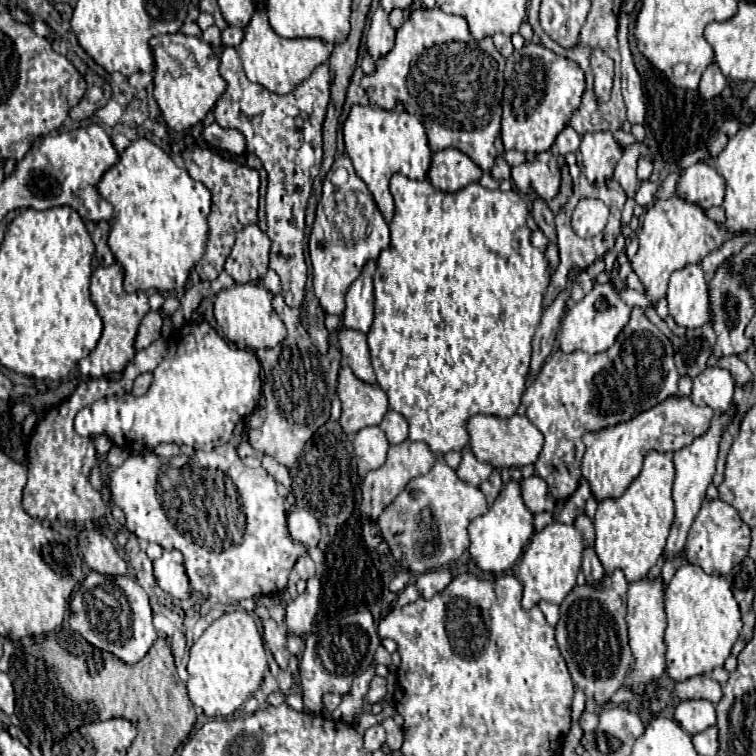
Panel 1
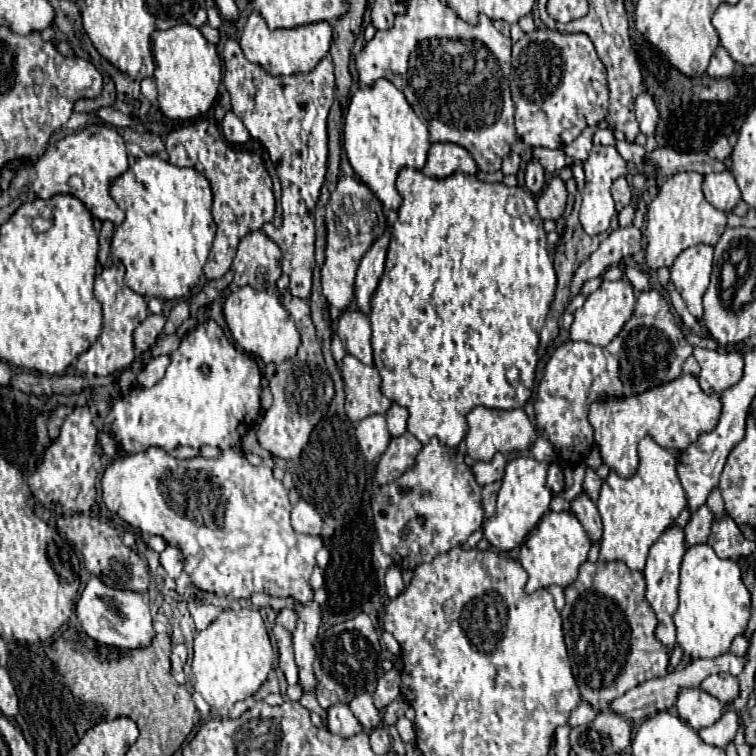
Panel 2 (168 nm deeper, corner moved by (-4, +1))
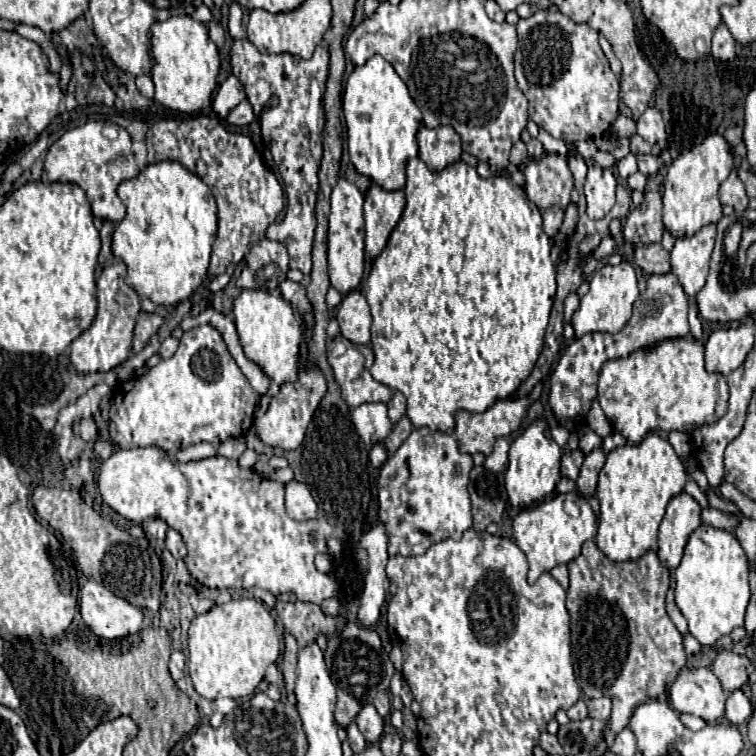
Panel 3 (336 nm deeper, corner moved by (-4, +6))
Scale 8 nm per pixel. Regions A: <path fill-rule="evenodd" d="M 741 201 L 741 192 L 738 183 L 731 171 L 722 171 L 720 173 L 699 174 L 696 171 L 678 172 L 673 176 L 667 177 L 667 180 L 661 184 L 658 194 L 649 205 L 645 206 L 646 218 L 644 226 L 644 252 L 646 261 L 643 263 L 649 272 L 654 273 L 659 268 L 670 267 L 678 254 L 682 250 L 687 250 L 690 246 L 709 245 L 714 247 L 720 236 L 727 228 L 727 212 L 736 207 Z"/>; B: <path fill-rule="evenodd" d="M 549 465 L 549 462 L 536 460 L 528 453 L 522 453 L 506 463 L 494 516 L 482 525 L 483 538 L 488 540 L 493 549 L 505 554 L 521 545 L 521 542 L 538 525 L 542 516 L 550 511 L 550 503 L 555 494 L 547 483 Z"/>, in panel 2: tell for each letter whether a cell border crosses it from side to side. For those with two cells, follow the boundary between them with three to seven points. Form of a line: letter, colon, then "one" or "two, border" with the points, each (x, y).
A: two, border (704, 175), (702, 183), (703, 195), (715, 207), (726, 213)
B: one

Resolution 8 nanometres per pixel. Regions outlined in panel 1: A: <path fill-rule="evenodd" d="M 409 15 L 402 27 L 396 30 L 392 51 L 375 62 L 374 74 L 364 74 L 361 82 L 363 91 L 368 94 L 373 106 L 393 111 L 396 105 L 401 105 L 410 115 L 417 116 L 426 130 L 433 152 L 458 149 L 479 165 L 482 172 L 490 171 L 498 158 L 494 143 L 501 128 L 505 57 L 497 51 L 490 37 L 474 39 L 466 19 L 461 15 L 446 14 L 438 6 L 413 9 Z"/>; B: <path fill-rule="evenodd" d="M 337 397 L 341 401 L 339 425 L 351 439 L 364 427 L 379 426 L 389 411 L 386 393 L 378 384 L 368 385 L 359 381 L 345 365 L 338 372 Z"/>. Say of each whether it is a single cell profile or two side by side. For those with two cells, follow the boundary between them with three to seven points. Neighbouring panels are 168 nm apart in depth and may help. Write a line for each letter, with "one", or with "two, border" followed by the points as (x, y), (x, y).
A: one
B: one

